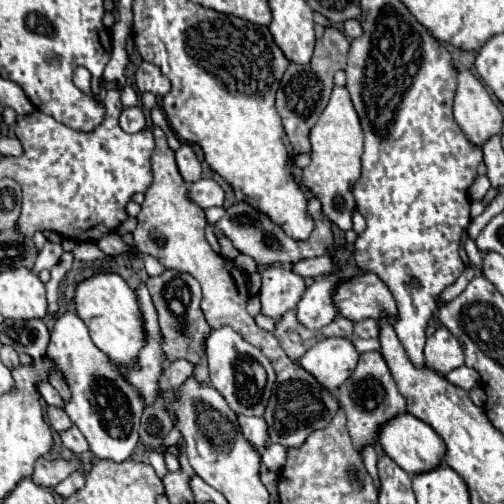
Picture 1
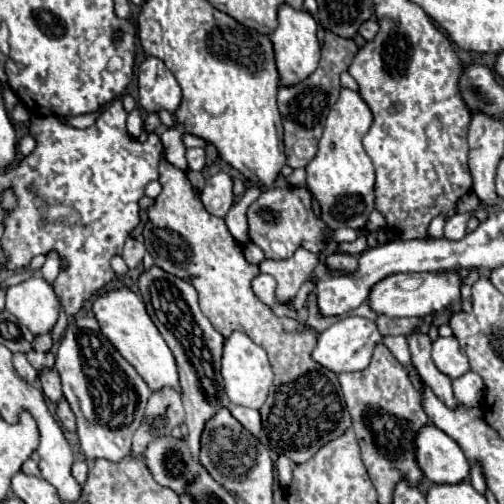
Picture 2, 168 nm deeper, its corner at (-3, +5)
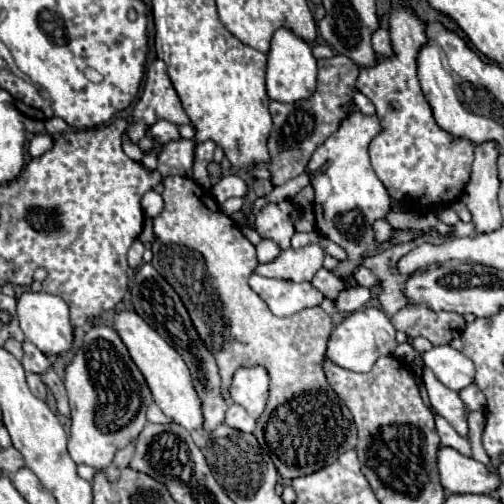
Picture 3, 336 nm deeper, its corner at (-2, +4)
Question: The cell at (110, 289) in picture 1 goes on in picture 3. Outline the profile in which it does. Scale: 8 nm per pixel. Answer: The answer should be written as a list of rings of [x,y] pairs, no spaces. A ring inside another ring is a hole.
[[[135,310],[117,312],[113,318],[113,328],[121,336],[123,344],[127,346],[131,360],[145,376],[155,404],[185,430],[201,430],[201,424],[203,424],[201,402],[197,400],[197,394],[189,376],[189,368],[181,360],[181,356],[175,352],[175,348],[171,348]]]

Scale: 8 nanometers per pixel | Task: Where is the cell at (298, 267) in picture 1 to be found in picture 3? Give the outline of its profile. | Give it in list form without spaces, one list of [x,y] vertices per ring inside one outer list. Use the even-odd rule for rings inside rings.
[[[359,266],[355,272],[353,272],[353,278],[359,282],[359,284],[365,284],[365,286],[375,286],[379,280],[377,280],[377,276],[371,272],[371,270],[367,270],[365,266]]]

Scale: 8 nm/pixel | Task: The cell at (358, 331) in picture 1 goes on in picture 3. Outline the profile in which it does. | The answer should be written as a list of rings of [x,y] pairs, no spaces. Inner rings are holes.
[[[405,306],[395,316],[391,316],[391,324],[395,330],[405,332],[409,338],[423,336],[431,340],[433,346],[439,346],[449,344],[451,338],[459,336],[465,320],[455,312],[433,312],[425,306]]]

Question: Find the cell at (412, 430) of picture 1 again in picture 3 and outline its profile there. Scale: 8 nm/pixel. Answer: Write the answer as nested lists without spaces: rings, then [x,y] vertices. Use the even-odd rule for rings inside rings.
[[[439,444],[437,470],[441,486],[453,494],[489,494],[499,488],[499,476],[491,474],[481,462]]]

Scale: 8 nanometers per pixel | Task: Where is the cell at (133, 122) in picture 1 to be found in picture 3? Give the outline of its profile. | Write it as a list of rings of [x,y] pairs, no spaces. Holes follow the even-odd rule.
[[[157,120],[151,128],[149,128],[149,136],[159,142],[159,144],[165,144],[169,140],[175,140],[179,138],[179,132],[177,132],[177,126],[175,124],[169,124],[167,120]]]

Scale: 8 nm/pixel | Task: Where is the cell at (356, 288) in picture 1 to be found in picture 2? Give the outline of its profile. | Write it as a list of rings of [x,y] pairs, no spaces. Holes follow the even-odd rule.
[[[456,269],[442,273],[396,273],[376,283],[370,291],[368,301],[376,313],[384,313],[388,317],[424,317],[444,311],[454,301],[460,301],[462,283],[464,277]]]

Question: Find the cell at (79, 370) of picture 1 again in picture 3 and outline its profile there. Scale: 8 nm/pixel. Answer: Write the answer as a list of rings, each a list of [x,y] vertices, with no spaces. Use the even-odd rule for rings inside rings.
[[[93,326],[87,330],[81,348],[67,362],[65,388],[73,420],[69,454],[77,464],[103,470],[113,462],[117,450],[125,448],[133,436],[139,436],[147,424],[145,410],[153,402],[143,374],[129,358],[125,344],[113,328]]]

